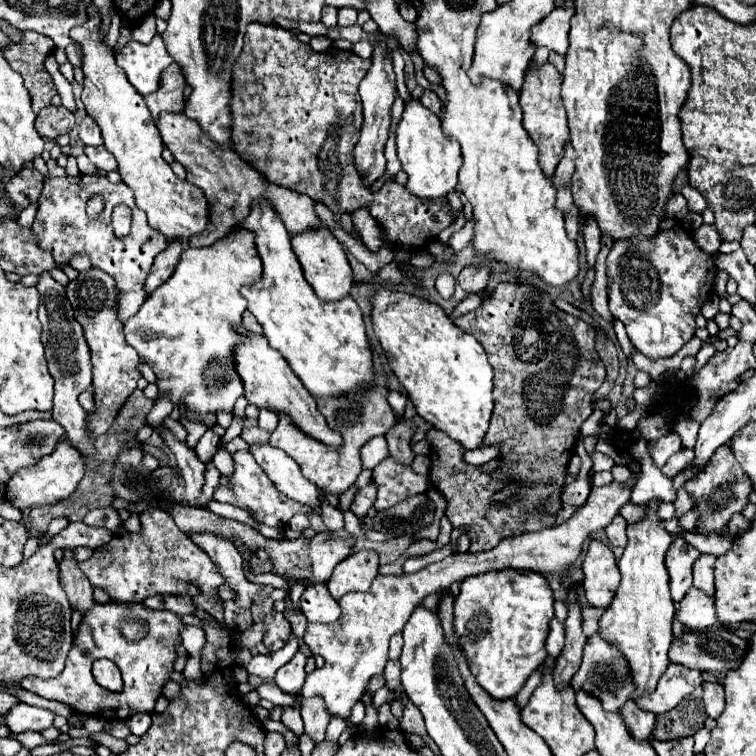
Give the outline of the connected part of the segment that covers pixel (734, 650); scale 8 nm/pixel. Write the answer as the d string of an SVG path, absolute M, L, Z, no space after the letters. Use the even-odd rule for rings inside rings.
M684 629L684 633L680 637L672 639L672 649L668 651L668 659L670 663L680 663L684 667L690 669L698 669L698 671L708 671L708 673L726 673L730 669L736 669L736 665L740 665L744 653L746 653L748 641L740 639L738 635L730 633L730 631L716 631L716 629L706 629L704 633L692 633L688 629Z

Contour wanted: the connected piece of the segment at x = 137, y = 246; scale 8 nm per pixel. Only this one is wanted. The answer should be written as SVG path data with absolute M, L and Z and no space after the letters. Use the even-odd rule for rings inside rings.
M104 175L100 177L54 177L46 179L42 195L38 199L38 213L32 225L40 247L48 249L54 257L56 263L68 263L74 253L86 253L92 259L92 265L106 271L110 277L114 277L116 287L120 291L118 299L118 315L122 321L130 319L132 315L138 313L142 303L146 301L148 293L144 289L144 281L150 273L154 257L166 247L166 237L160 235L160 231L152 229L146 221L146 213L140 211L134 203L134 193L128 185L124 183L110 183ZM100 195L104 201L104 211L92 219L86 215L86 203L94 197ZM116 205L128 205L132 209L132 231L118 239L112 231L110 215Z

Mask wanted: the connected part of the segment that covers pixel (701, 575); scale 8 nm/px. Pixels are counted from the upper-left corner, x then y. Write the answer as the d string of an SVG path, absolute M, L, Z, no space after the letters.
M700 555L694 563L694 587L714 595L714 555Z

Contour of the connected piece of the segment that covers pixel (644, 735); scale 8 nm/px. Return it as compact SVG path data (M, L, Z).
M628 701L620 715L626 719L628 727L630 727L630 733L638 739L638 741L644 741L644 739L650 739L652 737L652 729L654 729L654 713L646 713L642 709L638 709L638 705L634 701Z

